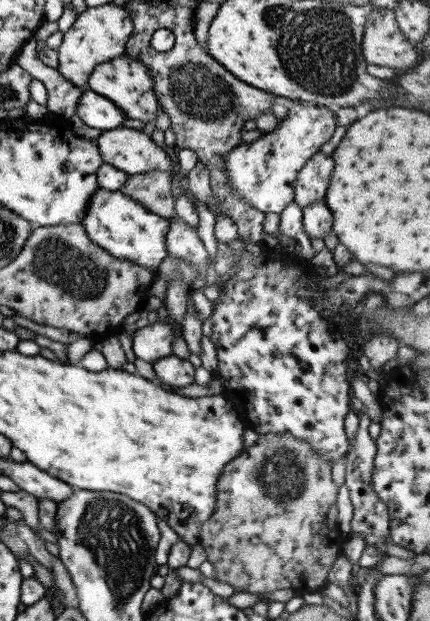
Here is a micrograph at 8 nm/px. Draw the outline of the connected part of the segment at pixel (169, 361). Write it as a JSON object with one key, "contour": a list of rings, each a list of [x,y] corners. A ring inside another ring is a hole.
{"contour":[[[167,355],[158,358],[152,363],[155,378],[159,380],[160,386],[168,390],[169,388],[185,388],[189,384],[193,384],[194,367],[187,359],[176,357],[175,355]]]}

